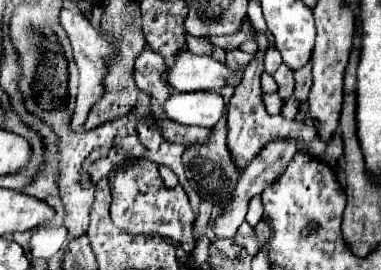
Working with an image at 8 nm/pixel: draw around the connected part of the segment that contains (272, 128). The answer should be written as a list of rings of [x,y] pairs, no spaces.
[[[257,51],[257,59],[253,59],[243,75],[243,83],[235,89],[229,105],[227,105],[227,145],[229,151],[239,165],[239,169],[245,169],[247,163],[265,147],[267,141],[277,139],[277,137],[295,137],[301,139],[306,144],[313,140],[319,140],[317,131],[312,125],[299,125],[297,121],[287,121],[281,115],[269,115],[265,109],[265,103],[261,99],[261,71],[263,71],[263,53]]]

